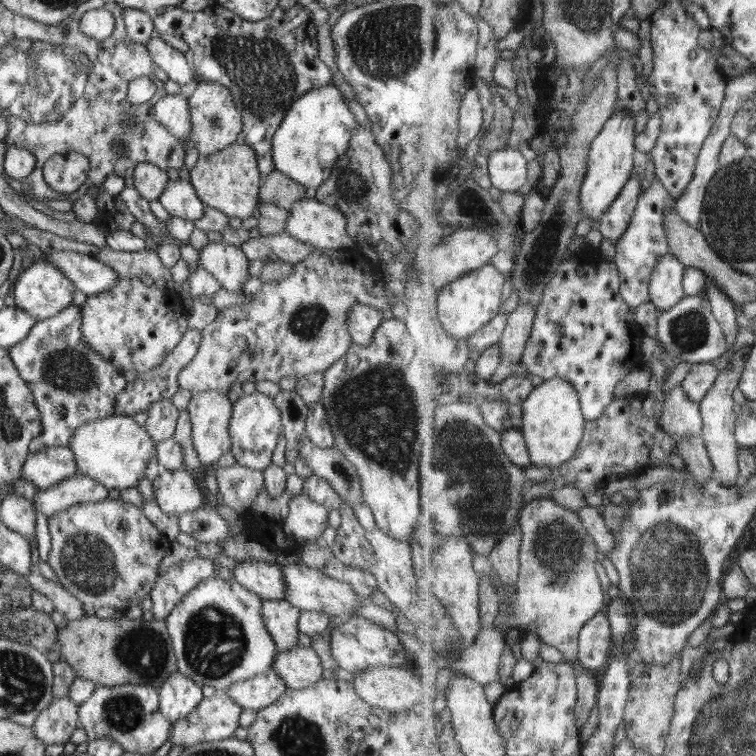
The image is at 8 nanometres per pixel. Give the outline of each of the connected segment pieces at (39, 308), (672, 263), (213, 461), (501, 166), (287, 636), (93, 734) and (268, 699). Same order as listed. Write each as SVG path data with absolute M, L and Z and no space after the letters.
M48 261L34 263L28 269L20 271L13 285L15 306L29 312L37 321L57 316L61 310L72 305L72 297L77 290L70 279Z
M673 252L664 256L655 270L651 291L653 302L660 310L674 308L689 294L685 287L688 265Z
M216 391L194 393L190 400L187 410L192 423L192 440L198 459L203 466L215 467L220 457L230 452L229 420L232 416L232 406L228 393Z
M509 148L494 152L488 162L496 188L518 191L531 182L531 163L522 149Z
M286 599L263 600L260 611L265 629L272 635L278 653L298 646L297 624L301 611L286 601Z
M120 684L98 686L79 705L80 727L88 734L87 743L92 739L108 738L115 740L131 753L152 753L169 740L173 723L159 711L159 689L150 684Z
M272 668L262 674L231 684L225 694L244 709L259 710L276 702L286 691L285 680Z

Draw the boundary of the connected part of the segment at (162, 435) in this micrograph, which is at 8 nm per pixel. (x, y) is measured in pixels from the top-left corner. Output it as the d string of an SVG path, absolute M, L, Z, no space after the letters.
M164 399L162 402L154 402L146 413L148 418L144 426L155 443L173 436L179 411L172 401Z

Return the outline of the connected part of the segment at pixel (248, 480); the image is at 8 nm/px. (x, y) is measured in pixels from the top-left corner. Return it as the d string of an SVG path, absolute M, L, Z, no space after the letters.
M237 464L231 468L215 467L215 473L222 501L226 506L238 509L242 516L246 516L264 487L264 473Z

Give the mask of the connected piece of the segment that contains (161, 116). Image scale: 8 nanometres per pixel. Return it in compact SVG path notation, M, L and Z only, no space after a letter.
M177 94L166 95L153 106L153 116L168 132L179 141L187 140L192 143L192 124L190 124L189 98Z

